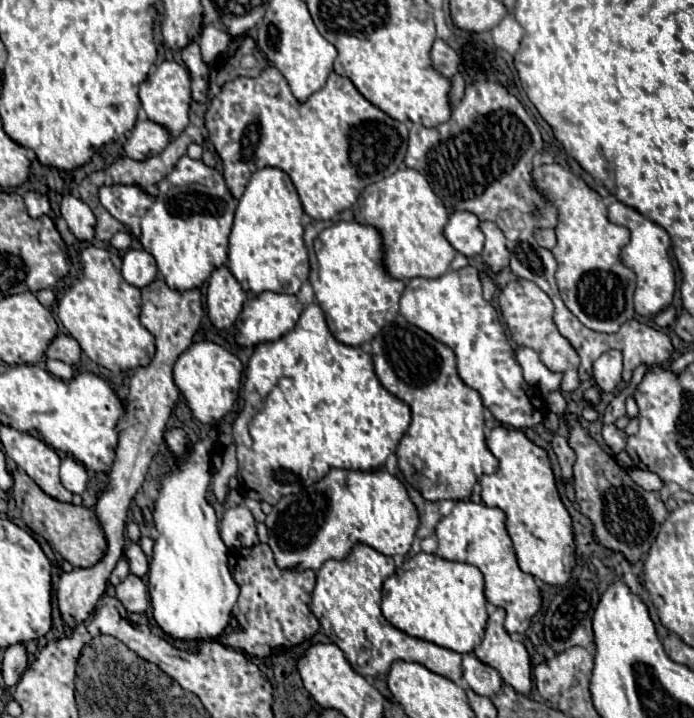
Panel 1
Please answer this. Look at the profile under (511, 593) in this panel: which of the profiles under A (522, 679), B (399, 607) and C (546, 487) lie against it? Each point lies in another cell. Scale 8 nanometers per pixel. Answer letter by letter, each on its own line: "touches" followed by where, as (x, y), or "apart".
A: touches (504, 618)
B: touches (472, 565)
C: touches (509, 536)

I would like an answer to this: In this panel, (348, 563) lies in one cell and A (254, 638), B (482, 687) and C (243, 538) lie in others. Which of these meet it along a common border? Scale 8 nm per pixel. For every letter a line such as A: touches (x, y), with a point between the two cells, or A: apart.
A: touches (310, 602)
B: touches (462, 670)
C: apart

